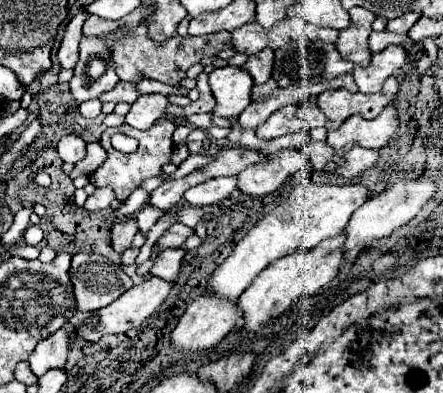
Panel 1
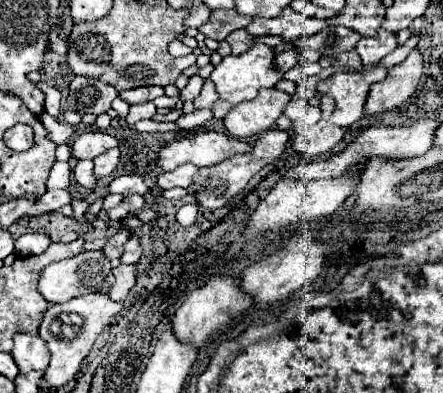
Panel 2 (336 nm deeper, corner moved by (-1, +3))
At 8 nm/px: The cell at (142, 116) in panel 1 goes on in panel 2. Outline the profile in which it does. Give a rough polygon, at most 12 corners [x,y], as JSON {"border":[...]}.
{"border":[[153,102],[131,104],[127,124],[133,126],[139,120],[153,118]]}

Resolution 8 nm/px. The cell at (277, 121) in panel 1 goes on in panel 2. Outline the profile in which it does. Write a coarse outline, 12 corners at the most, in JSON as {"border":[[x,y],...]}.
{"border":[[263,88],[229,110],[223,124],[237,138],[273,128],[291,96]]}

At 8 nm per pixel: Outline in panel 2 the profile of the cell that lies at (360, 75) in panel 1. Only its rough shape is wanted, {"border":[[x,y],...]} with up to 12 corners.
{"border":[[379,28],[361,38],[357,48],[363,64],[377,64],[397,48],[397,36]]}

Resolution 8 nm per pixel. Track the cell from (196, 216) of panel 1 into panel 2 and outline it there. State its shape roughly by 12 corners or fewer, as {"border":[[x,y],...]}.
{"border":[[99,252],[41,270],[39,292],[51,304],[107,292],[111,264]]}

